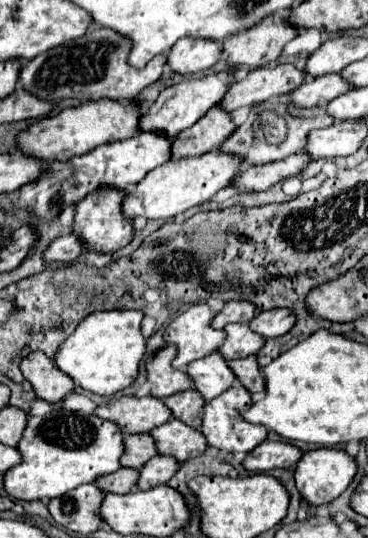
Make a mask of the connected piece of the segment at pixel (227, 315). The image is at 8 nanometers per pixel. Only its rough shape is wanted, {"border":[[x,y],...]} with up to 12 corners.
{"border":[[229,301],[213,317],[213,329],[247,323],[257,307],[249,301]]}

